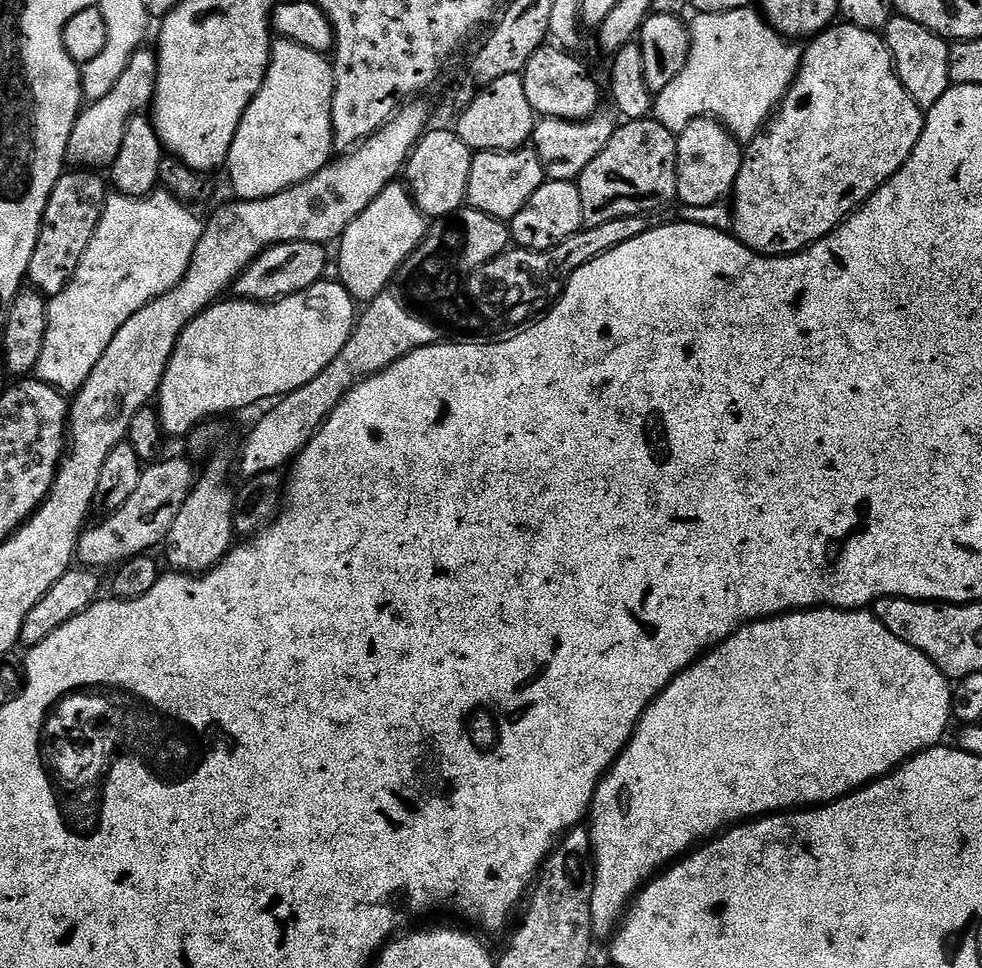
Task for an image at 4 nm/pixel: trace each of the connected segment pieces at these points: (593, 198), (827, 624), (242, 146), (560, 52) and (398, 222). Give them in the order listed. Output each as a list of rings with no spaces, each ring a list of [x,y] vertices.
[[[655,118],[621,123],[606,150],[580,175],[583,227],[602,226],[602,222],[614,222],[614,218],[652,214],[655,208],[673,203],[679,184],[676,141],[677,133],[666,130]]]
[[[809,608],[802,612],[769,616],[766,620],[756,620],[753,624],[745,624],[743,628],[739,628],[733,636],[716,645],[711,652],[704,653],[695,664],[678,674],[672,679],[670,686],[666,686],[666,690],[653,698],[652,704],[636,724],[632,741],[625,746],[596,788],[590,809],[592,863],[596,869],[592,891],[593,933],[597,937],[611,937],[640,889],[653,876],[729,826],[777,812],[833,804],[835,800],[841,800],[851,792],[879,780],[886,773],[893,772],[910,757],[925,752],[928,748],[937,747],[943,741],[940,739],[943,738],[948,723],[953,723],[954,720],[952,690],[949,677],[943,676],[938,666],[934,666],[934,662],[926,658],[926,654],[902,642],[902,638],[894,638],[894,634],[890,634],[890,630],[886,630],[886,626],[882,626],[882,622],[878,622],[878,618],[868,610]]]
[[[277,39],[272,46],[272,61],[268,64],[268,76],[259,94],[250,102],[242,122],[234,134],[230,154],[226,161],[228,180],[232,183],[232,196],[238,200],[261,200],[274,194],[282,194],[287,188],[301,184],[309,176],[318,174],[333,159],[332,134],[332,66],[329,57],[322,52],[306,50],[289,40]]]
[[[559,46],[540,48],[530,62],[526,62],[523,70],[526,98],[530,98],[530,106],[537,117],[554,120],[591,120],[597,115],[596,80],[584,69],[580,60]]]
[[[393,182],[350,222],[338,241],[340,255],[339,283],[357,302],[374,299],[389,287],[388,283],[397,279],[400,267],[410,258],[410,254],[420,247],[426,235],[426,217],[420,213],[403,183]]]

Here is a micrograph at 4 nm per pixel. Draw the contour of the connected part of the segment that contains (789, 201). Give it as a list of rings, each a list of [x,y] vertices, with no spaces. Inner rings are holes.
[[[840,22],[811,37],[809,44],[812,45],[808,49],[806,47],[803,49],[796,81],[788,89],[784,101],[770,121],[770,130],[758,133],[747,145],[746,151],[743,153],[741,172],[736,178],[736,186],[730,195],[730,202],[732,202],[732,204],[730,203],[731,231],[736,239],[741,240],[747,248],[760,253],[761,256],[788,256],[791,252],[800,252],[809,244],[830,234],[846,217],[851,216],[860,205],[866,203],[908,161],[924,129],[925,113],[920,105],[914,102],[912,95],[902,86],[900,76],[896,72],[896,65],[892,62],[890,50],[879,31]]]

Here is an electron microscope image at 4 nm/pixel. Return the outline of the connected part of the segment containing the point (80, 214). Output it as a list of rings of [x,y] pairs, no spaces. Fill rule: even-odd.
[[[70,170],[60,176],[47,200],[43,222],[39,230],[38,246],[28,267],[31,287],[41,295],[51,298],[61,293],[77,272],[78,264],[94,236],[108,190],[97,173],[90,170]]]

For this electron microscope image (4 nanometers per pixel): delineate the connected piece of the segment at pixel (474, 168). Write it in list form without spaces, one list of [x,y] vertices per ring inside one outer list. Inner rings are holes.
[[[531,146],[517,148],[515,152],[477,152],[470,166],[467,207],[490,214],[495,220],[511,222],[518,210],[534,198],[534,190],[541,188],[545,179],[542,162],[538,162],[538,154]]]

